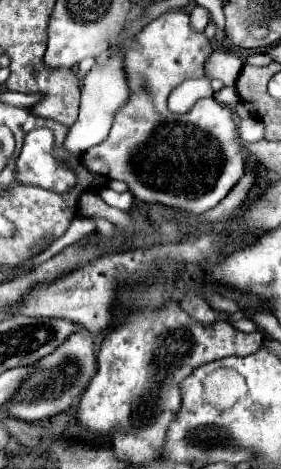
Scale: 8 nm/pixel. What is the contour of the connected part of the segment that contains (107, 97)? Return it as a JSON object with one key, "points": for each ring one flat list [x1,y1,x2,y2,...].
{"points":[[121,53,113,55,113,57,99,57,97,59,95,67,87,73,87,77,83,81,79,117,77,117,75,125,69,129,69,133,65,137,65,143,63,143,63,149,67,153,83,155,89,147,99,145,107,137,115,111,129,97,129,93,127,93,127,79,123,75,125,75,125,71,123,71,123,55]]}

